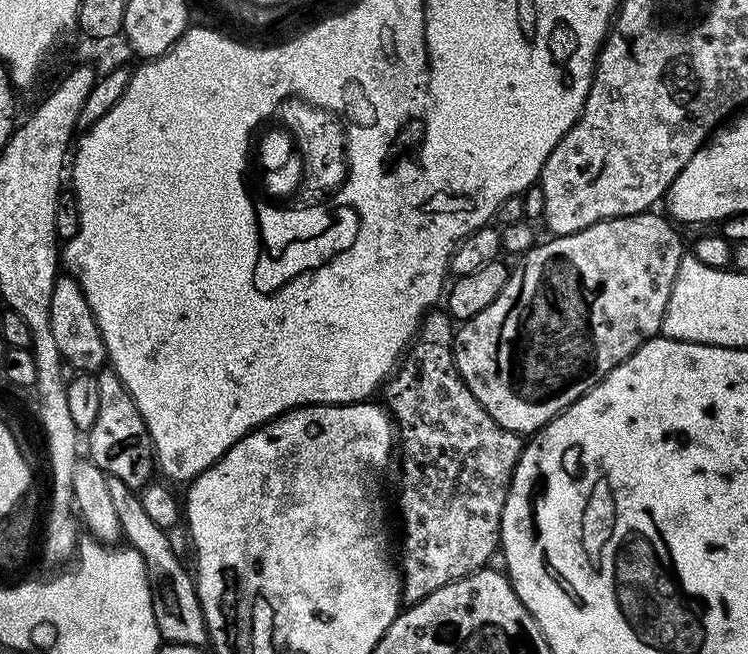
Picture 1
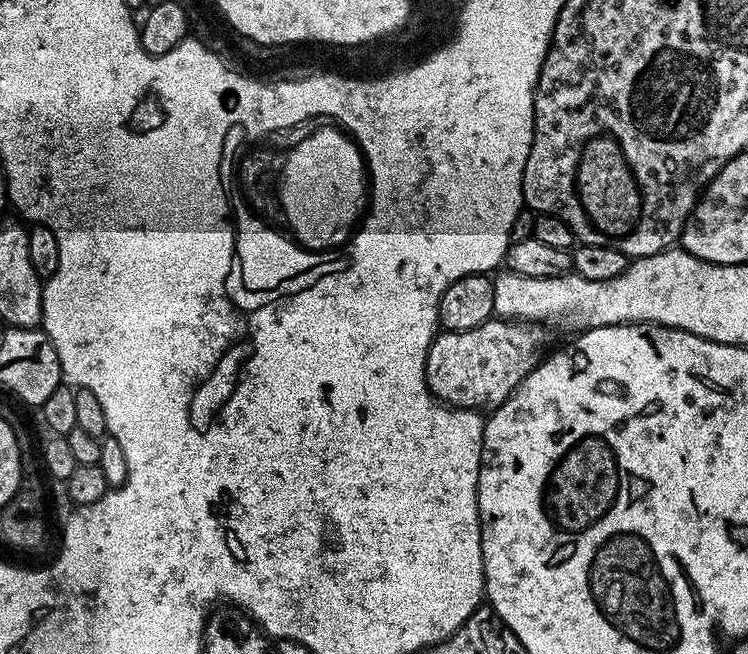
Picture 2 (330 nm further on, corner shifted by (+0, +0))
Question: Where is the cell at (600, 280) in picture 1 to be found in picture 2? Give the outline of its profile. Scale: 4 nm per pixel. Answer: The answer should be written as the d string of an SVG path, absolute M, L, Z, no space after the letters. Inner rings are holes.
M493 318L482 322L482 326L474 326L474 330L462 330L461 332L441 331L428 347L428 357L424 363L424 377L428 383L428 389L432 391L433 396L442 404L447 404L449 408L457 410L495 410L498 406L502 406L514 394L514 390L522 381L528 377L536 368L542 359L542 353L545 351L544 343L547 342L548 336L544 333L545 325L540 322L531 320L505 320L503 318Z

